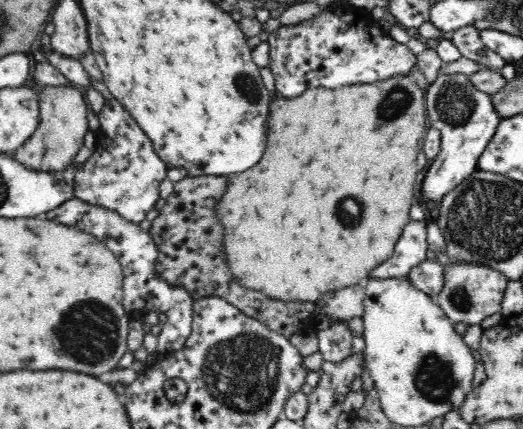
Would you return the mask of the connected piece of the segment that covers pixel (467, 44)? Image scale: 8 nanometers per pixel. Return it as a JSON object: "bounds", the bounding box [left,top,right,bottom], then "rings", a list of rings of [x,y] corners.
{"bounds":[450,26,507,70],"rings":[[[464,26],[452,33],[450,39],[461,51],[461,57],[479,61],[489,65],[491,69],[501,70],[507,61],[495,51],[488,49],[481,40],[479,30],[475,26]]]}

